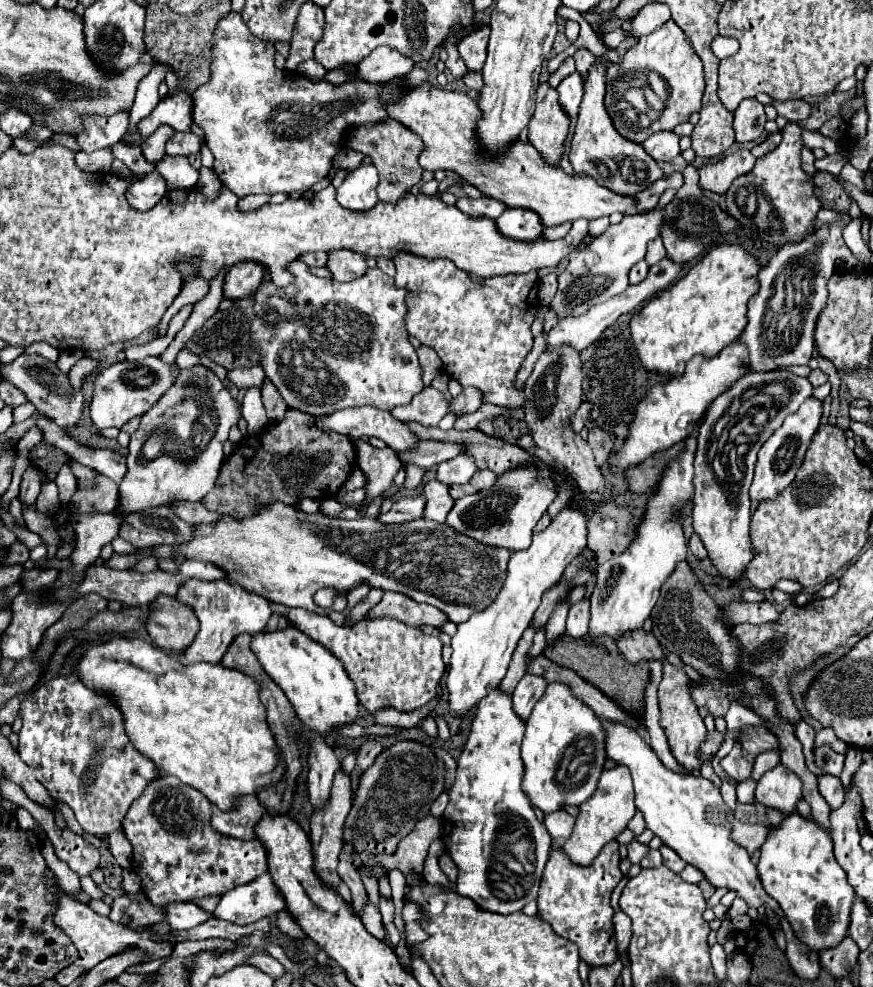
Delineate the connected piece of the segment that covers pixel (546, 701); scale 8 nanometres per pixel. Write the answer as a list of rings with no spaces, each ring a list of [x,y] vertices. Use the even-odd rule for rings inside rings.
[[[550,683],[546,687],[544,697],[534,705],[532,715],[526,721],[526,735],[522,741],[522,759],[524,759],[524,791],[530,795],[532,805],[540,807],[544,813],[562,809],[564,805],[580,805],[584,803],[596,789],[598,777],[604,769],[606,753],[604,753],[604,725],[602,719],[584,705],[584,701],[578,701],[578,697],[572,693],[570,685],[566,683]],[[570,745],[588,745],[588,759],[592,759],[592,769],[584,783],[564,789],[556,781],[558,763],[566,755],[566,749]]]

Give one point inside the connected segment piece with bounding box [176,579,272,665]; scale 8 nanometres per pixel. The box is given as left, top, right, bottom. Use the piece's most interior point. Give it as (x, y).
(224, 610)

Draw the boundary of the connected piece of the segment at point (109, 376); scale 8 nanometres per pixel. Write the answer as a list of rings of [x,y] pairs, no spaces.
[[[146,357],[142,361],[122,361],[98,371],[94,377],[94,395],[90,403],[90,419],[94,427],[100,431],[106,427],[122,427],[132,417],[146,413],[174,383],[178,371],[178,367],[162,363],[160,357]]]

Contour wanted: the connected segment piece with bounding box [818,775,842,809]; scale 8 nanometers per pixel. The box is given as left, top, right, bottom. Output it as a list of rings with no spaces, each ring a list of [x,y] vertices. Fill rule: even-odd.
[[[822,775],[820,781],[818,781],[818,785],[820,785],[822,797],[828,801],[828,805],[830,805],[832,809],[836,809],[836,807],[842,805],[842,803],[836,803],[836,777],[832,777],[832,775]]]

